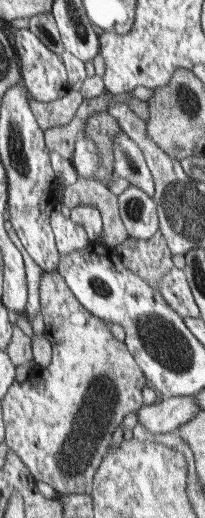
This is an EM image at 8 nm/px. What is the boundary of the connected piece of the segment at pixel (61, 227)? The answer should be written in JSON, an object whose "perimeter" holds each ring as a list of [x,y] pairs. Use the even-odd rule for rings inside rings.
{"perimeter":[[[59,207],[52,211],[50,224],[55,234],[57,251],[61,256],[70,254],[75,250],[81,251],[92,241],[88,238],[84,227],[72,222],[70,217],[66,218]]]}

